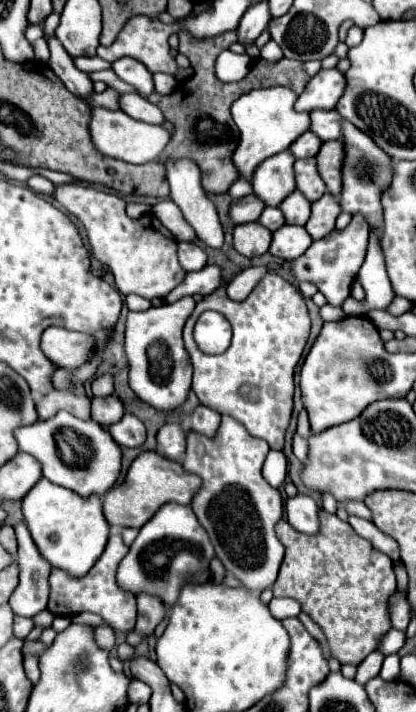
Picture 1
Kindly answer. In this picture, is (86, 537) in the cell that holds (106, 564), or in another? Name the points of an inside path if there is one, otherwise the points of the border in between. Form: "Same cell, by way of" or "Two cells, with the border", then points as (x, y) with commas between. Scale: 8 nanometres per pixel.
Two cells, with the border (61, 569), (69, 571), (75, 577), (86, 575), (90, 568), (94, 566), (96, 560), (100, 558), (102, 552), (104, 552), (109, 535), (113, 533)

